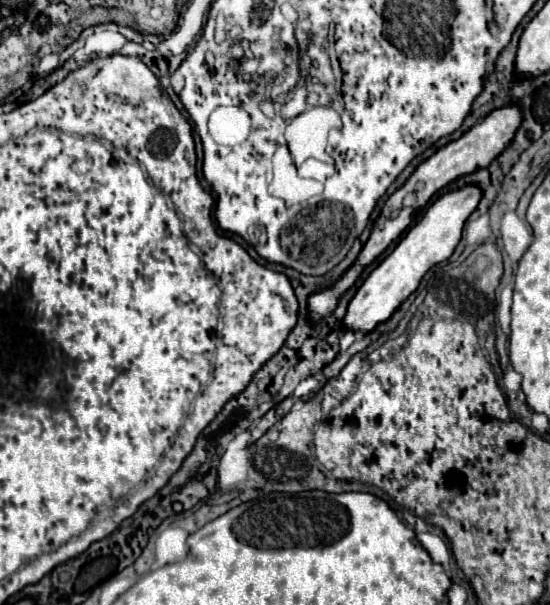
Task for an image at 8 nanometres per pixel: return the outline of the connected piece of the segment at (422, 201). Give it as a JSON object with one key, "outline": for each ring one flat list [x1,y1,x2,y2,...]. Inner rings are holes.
{"outline":[[508,103,500,109,494,109,490,115,486,115,484,121,476,123,470,131,466,131,460,139,456,141,450,141,448,145,444,145,442,149,438,149,430,159,426,159,424,163,418,165,418,169,412,173,412,177,394,193,388,197,380,217,376,219,374,223,374,229,372,229,372,235,368,239,368,243,364,245,364,249,360,251,358,255,358,261,346,271,346,275,334,283,332,287,328,289,322,289,318,291,316,295,312,295,308,299,308,309,310,309,310,319,312,321,318,321,318,319,324,319,328,317,336,305,338,305,338,299,344,295,344,291,358,279,358,275,362,273,362,269,366,265,370,265,392,241,396,241,404,229,410,227,410,223,414,221,416,213,440,191,444,189,446,185,450,185,452,181,456,181,458,177,464,177,464,175,470,175,474,173,476,169,486,169,512,141,512,137,516,135,516,129,520,127,520,109,516,109,516,105]]}

